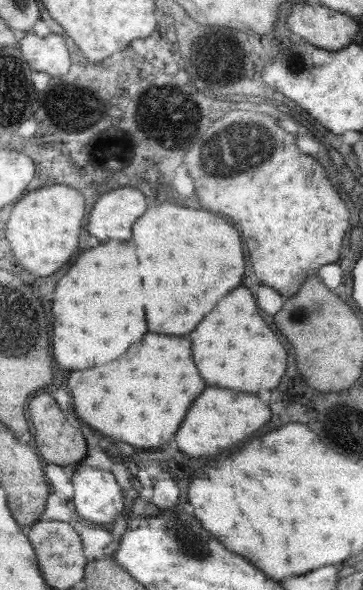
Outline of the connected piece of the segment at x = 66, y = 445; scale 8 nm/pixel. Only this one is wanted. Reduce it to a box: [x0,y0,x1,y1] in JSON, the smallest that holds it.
[28,393,86,467]

